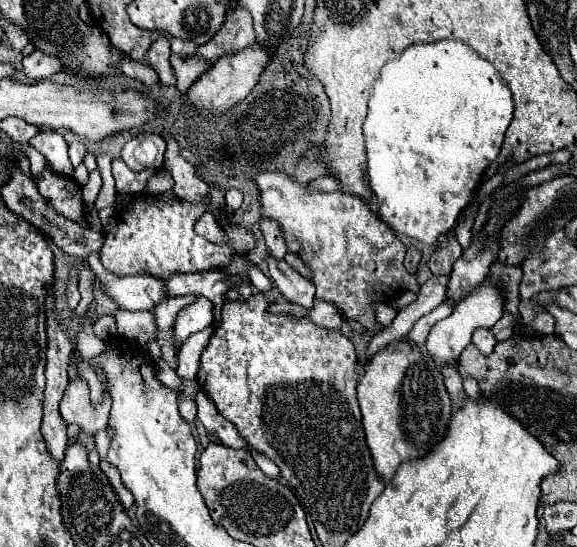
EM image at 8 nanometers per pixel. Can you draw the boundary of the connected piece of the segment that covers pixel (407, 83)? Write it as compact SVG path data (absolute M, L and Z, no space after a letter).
M439 40L439 42L409 46L399 60L393 60L381 68L381 74L375 80L373 92L369 98L367 118L363 122L363 136L365 136L365 148L367 148L367 174L369 174L373 194L379 202L377 216L387 226L391 226L397 234L409 236L409 238L415 238L415 240L421 240L421 242L433 246L435 238L441 234L447 234L455 226L457 218L467 208L467 204L473 200L473 192L479 186L485 168L491 162L495 162L495 158L497 158L497 148L501 148L501 144L503 144L505 130L507 130L507 124L511 122L511 116L513 116L511 90L505 86L505 82L501 80L499 72L493 68L493 64L489 64L487 60L477 56L469 46L465 46L463 42L455 42L455 40Z

